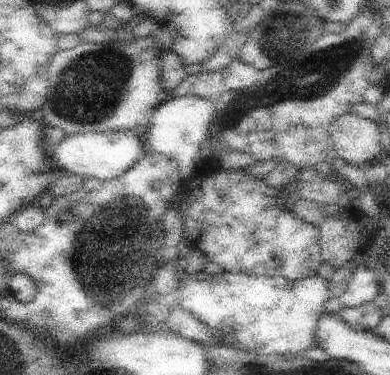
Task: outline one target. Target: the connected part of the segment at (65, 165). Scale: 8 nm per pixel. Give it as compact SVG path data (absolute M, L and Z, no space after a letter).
M79 132L65 136L53 153L57 173L64 172L83 176L93 183L95 180L108 180L123 175L145 155L147 145L133 132Z

